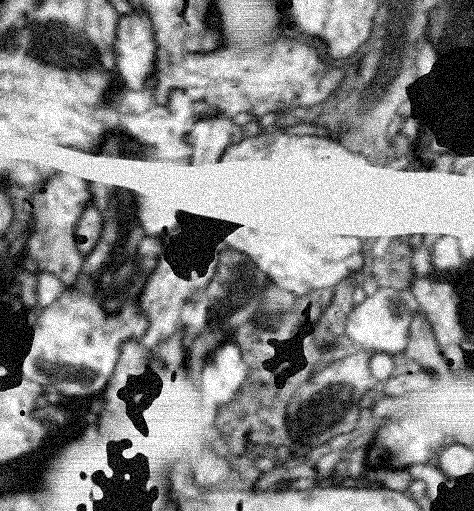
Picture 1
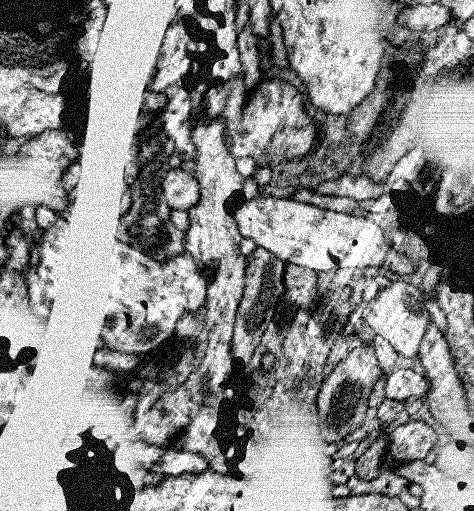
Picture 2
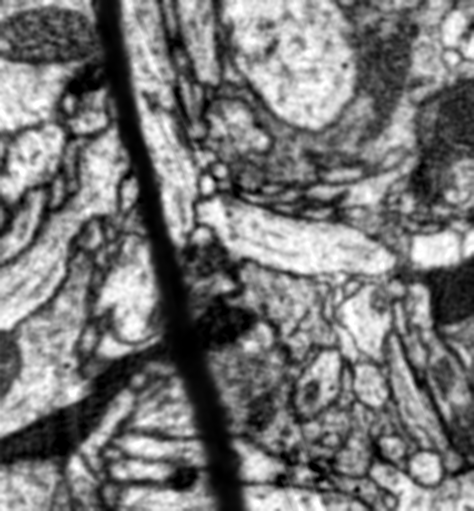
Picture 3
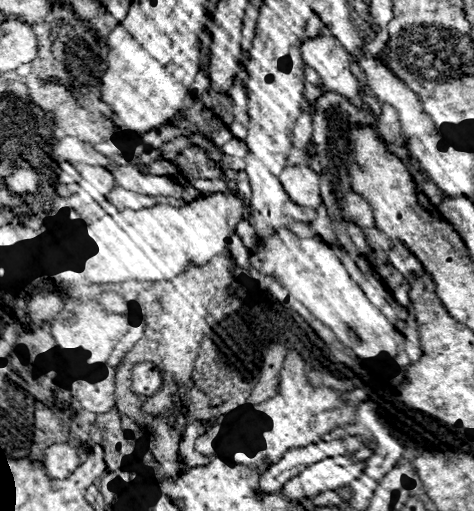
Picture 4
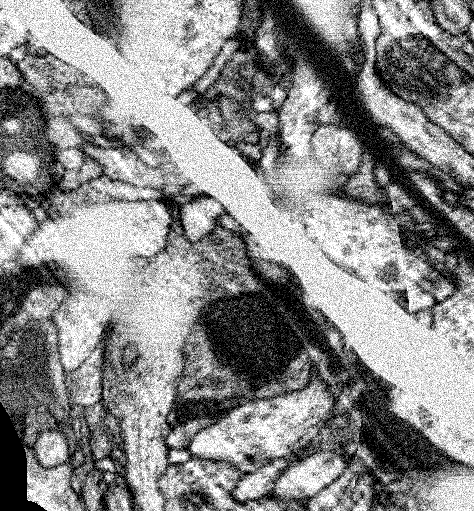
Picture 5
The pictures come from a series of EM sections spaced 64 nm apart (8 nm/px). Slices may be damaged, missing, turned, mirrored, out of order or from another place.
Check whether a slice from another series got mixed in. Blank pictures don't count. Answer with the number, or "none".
none

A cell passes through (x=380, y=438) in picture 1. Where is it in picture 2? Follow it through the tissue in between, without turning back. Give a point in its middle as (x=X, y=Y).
(x=412, y=441)

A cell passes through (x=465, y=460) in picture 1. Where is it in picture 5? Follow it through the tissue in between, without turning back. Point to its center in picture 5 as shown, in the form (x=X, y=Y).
(x=51, y=449)

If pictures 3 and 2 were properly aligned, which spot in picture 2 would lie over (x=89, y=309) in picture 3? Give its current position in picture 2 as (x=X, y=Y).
(x=35, y=298)

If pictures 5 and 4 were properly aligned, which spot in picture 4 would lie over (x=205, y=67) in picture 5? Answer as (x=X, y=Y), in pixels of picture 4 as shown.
(x=177, y=110)

